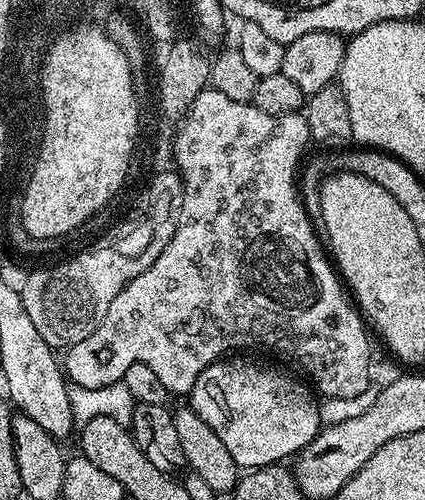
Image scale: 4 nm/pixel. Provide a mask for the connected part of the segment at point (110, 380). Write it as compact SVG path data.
M211 88L204 89L197 96L190 104L188 113L179 119L178 125L175 127L173 156L175 169L184 181L184 195L174 236L170 240L170 244L166 244L162 256L158 256L158 260L154 260L154 264L150 264L150 268L146 268L146 272L142 272L142 276L134 276L134 280L130 280L130 284L126 284L126 288L122 288L122 292L118 292L118 296L114 296L114 304L110 304L110 312L106 312L102 324L98 324L98 328L94 328L94 332L89 338L67 347L65 354L68 355L62 358L62 369L67 381L73 387L106 388L107 385L114 385L121 381L124 373L132 364L146 364L162 380L162 385L169 395L184 394L184 396L188 396L191 395L194 388L194 380L198 380L198 376L202 376L206 367L231 355L228 354L231 350L273 350L276 354L285 354L286 357L293 358L312 377L311 385L317 391L320 389L324 398L358 396L358 392L366 392L370 388L368 373L372 370L372 346L368 343L367 332L364 331L365 319L361 317L357 307L350 301L322 242L322 247L320 247L320 242L316 239L316 230L312 227L312 222L308 219L303 204L300 203L299 192L296 191L296 178L298 182L298 171L302 166L300 157L303 156L307 146L310 146L308 119L304 117L303 113L262 112L251 102L229 100L227 96L222 96L222 92Z

